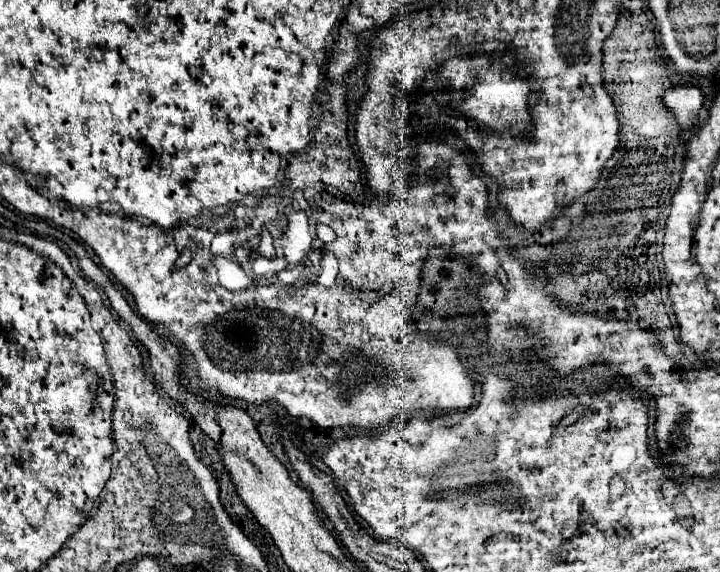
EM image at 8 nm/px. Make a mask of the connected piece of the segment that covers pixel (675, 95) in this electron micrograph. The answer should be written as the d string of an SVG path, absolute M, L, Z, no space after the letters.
M680 85L672 87L664 95L664 105L678 121L682 131L690 131L698 125L698 113L702 109L702 91L694 85Z

